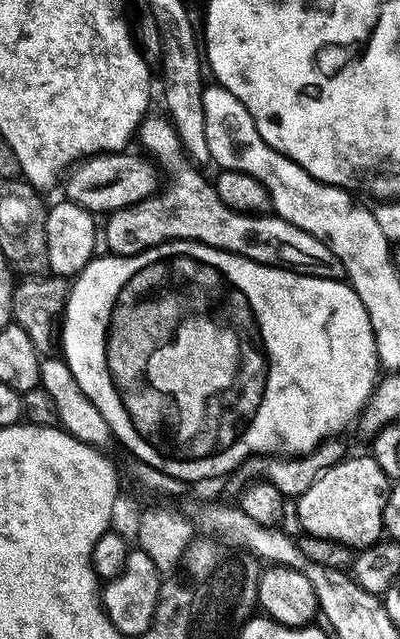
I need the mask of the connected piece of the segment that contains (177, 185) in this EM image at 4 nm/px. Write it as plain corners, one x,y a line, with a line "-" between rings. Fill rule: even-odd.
142,119
139,140
146,147
144,150
164,170
166,167
169,171
177,172
166,191
164,188
150,199
112,212
106,218
109,220
103,223
103,243
104,246
105,243
109,246
106,248
112,254
138,255
160,243
189,239
192,243
218,247
220,251
242,255
268,267
288,267
290,271
314,275
320,279
346,278
346,267
341,264
339,257
335,257
335,253
331,253
331,249
327,249
327,245
323,245
323,241
319,241
319,237
303,233
303,229
291,225
286,219
278,219
276,214
244,215
223,205
223,201
219,201
216,186
210,180
208,183
197,172
200,170
191,165
181,145
181,138
177,136
177,130
171,125
153,127
151,119

